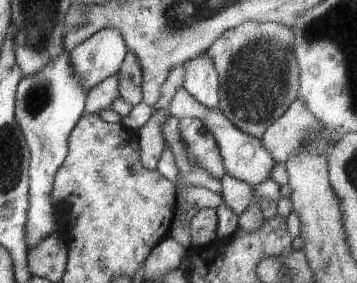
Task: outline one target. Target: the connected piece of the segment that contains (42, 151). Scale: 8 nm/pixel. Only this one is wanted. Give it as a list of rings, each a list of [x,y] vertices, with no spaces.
[[[64,52],[52,60],[42,72],[30,78],[21,78],[16,88],[16,124],[24,134],[29,150],[29,195],[25,240],[31,249],[40,246],[44,239],[57,230],[59,216],[52,204],[52,182],[56,170],[62,166],[68,150],[68,138],[85,109],[86,92],[70,66],[70,54]]]

